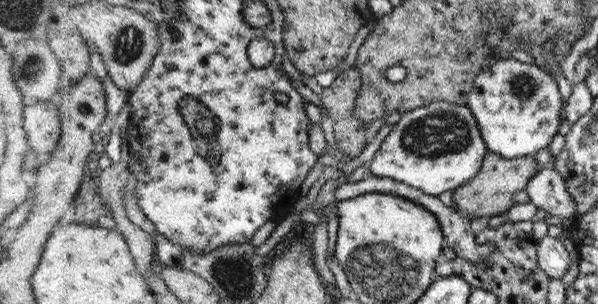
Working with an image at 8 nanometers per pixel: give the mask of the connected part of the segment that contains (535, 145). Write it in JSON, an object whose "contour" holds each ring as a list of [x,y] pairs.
{"contour":[[[508,55],[475,77],[465,105],[476,117],[488,152],[508,159],[534,156],[541,148],[549,147],[562,123],[559,114],[563,102],[557,92],[557,82],[537,68],[537,64],[523,63]]]}

